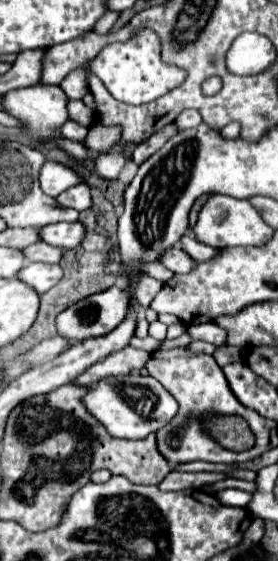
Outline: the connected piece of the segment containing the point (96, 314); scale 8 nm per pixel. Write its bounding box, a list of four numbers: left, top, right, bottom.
[56,285,132,341]

